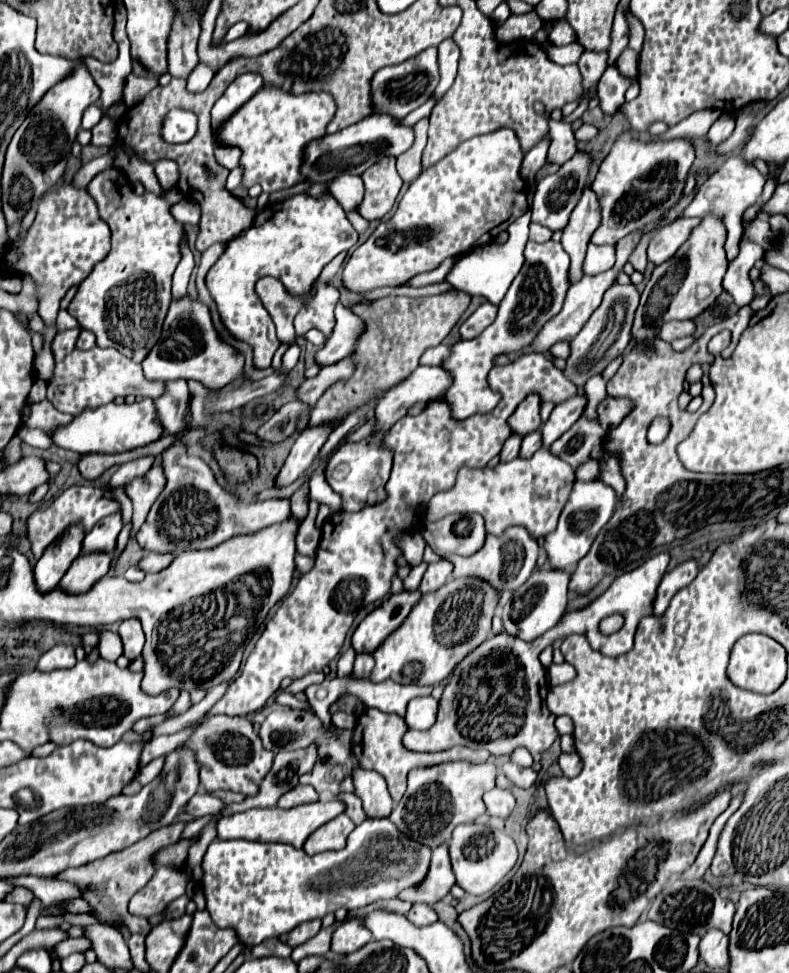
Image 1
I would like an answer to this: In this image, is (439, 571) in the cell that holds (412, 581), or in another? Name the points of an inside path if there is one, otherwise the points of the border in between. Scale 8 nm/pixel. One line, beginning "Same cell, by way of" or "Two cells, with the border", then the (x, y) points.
Two cells, with the border (419, 589), (423, 575), (425, 574), (425, 571), (428, 569), (428, 565)

